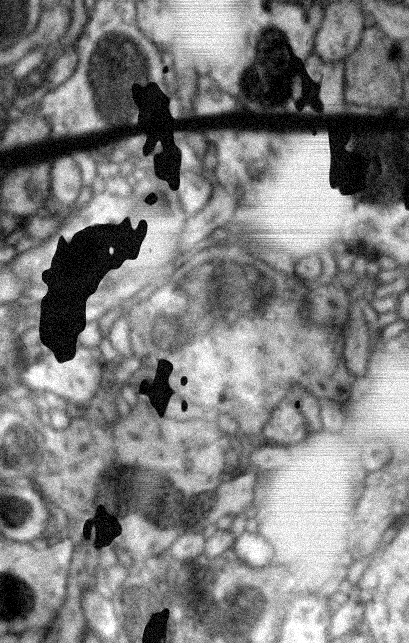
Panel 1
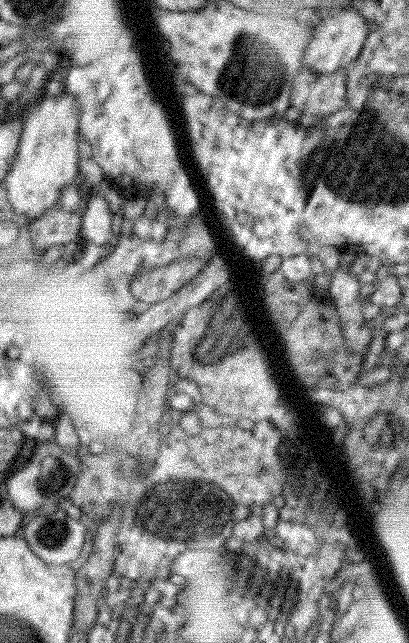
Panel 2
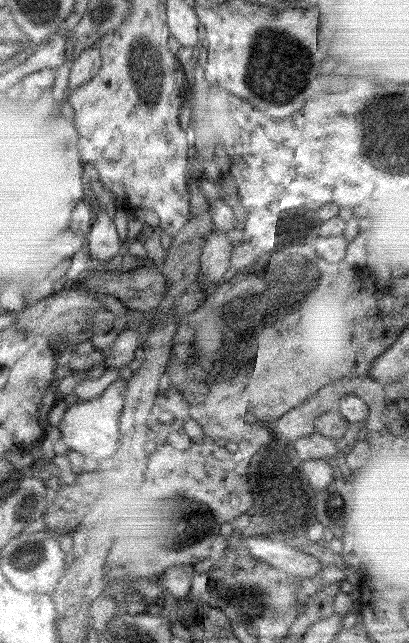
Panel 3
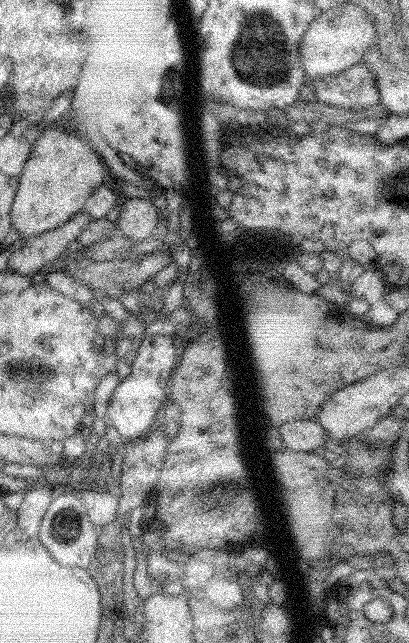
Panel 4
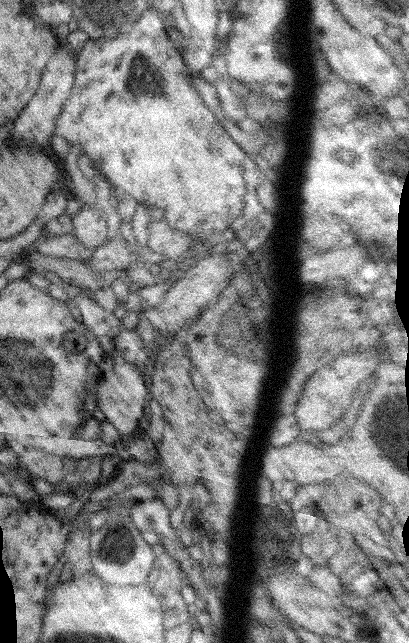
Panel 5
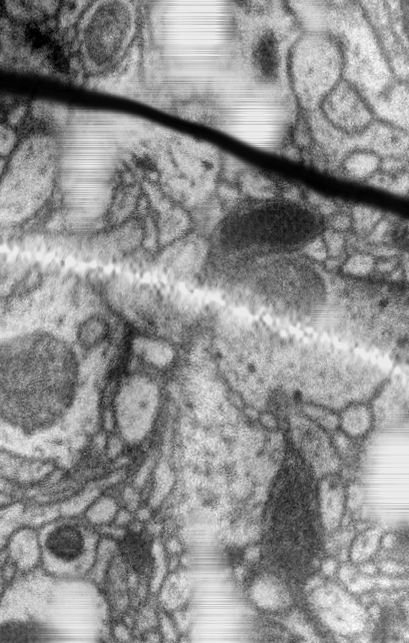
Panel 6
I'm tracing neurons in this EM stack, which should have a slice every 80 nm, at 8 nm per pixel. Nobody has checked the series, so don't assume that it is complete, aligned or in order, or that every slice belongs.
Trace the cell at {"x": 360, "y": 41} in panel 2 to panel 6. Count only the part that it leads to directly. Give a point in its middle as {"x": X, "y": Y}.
{"x": 316, "y": 64}

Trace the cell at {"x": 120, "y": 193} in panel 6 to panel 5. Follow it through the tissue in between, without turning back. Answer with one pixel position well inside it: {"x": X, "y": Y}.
{"x": 115, "y": 255}

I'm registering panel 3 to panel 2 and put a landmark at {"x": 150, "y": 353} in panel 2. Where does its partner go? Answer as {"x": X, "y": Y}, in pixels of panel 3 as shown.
{"x": 137, "y": 365}

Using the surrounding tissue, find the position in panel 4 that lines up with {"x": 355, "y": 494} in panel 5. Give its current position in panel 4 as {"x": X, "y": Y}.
{"x": 378, "y": 510}

